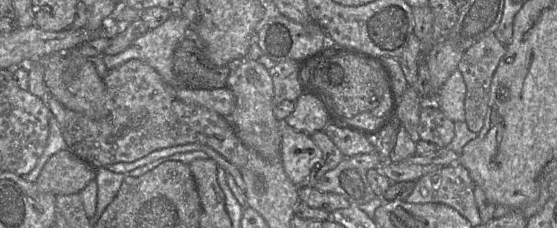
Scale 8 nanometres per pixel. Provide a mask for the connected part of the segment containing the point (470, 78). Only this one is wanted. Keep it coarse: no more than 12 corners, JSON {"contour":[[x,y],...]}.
{"contour":[[493,33],[458,63],[465,122],[484,125],[493,75],[506,46]]}

